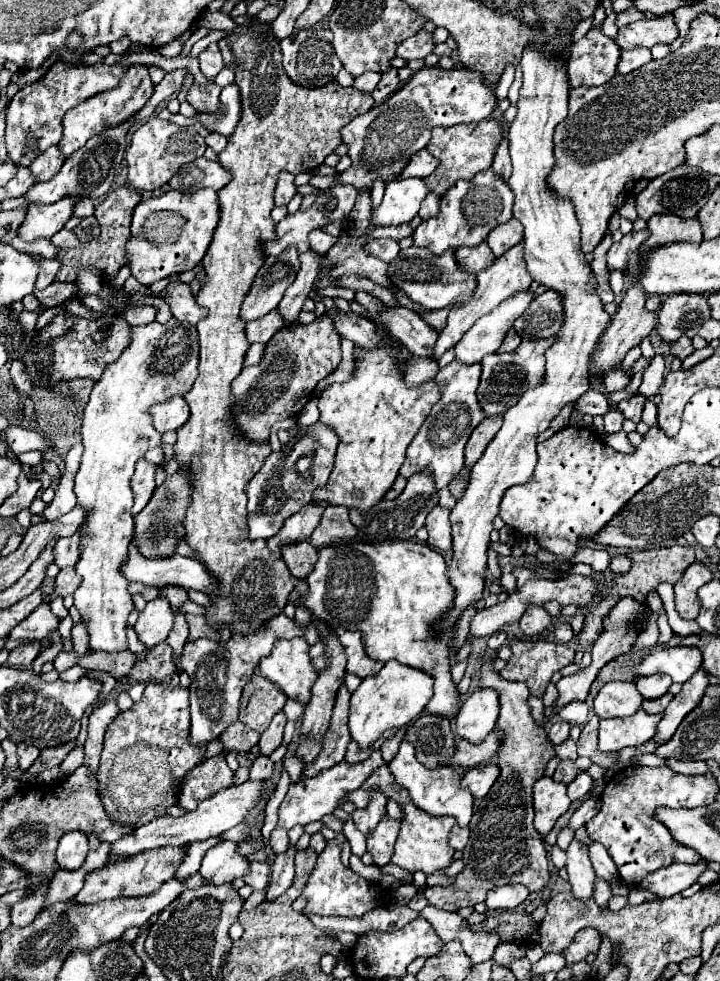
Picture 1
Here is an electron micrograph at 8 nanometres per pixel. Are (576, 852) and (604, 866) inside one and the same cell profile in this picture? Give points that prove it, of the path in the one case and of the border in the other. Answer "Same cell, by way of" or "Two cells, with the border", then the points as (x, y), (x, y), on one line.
Two cells, with the border (588, 846), (589, 857), (593, 869), (595, 870), (596, 877)

